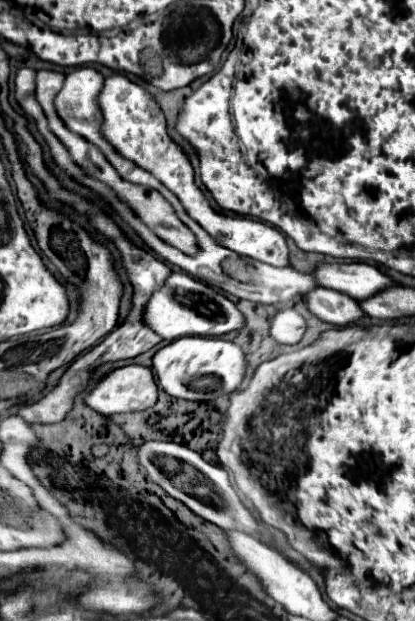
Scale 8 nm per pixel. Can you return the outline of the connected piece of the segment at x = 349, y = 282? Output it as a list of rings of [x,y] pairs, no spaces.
[[[334,263],[334,265],[318,265],[314,271],[318,281],[322,281],[328,289],[338,289],[342,293],[350,293],[350,297],[362,301],[370,299],[376,293],[382,293],[390,287],[398,287],[392,277],[384,275],[378,267],[368,263]]]

